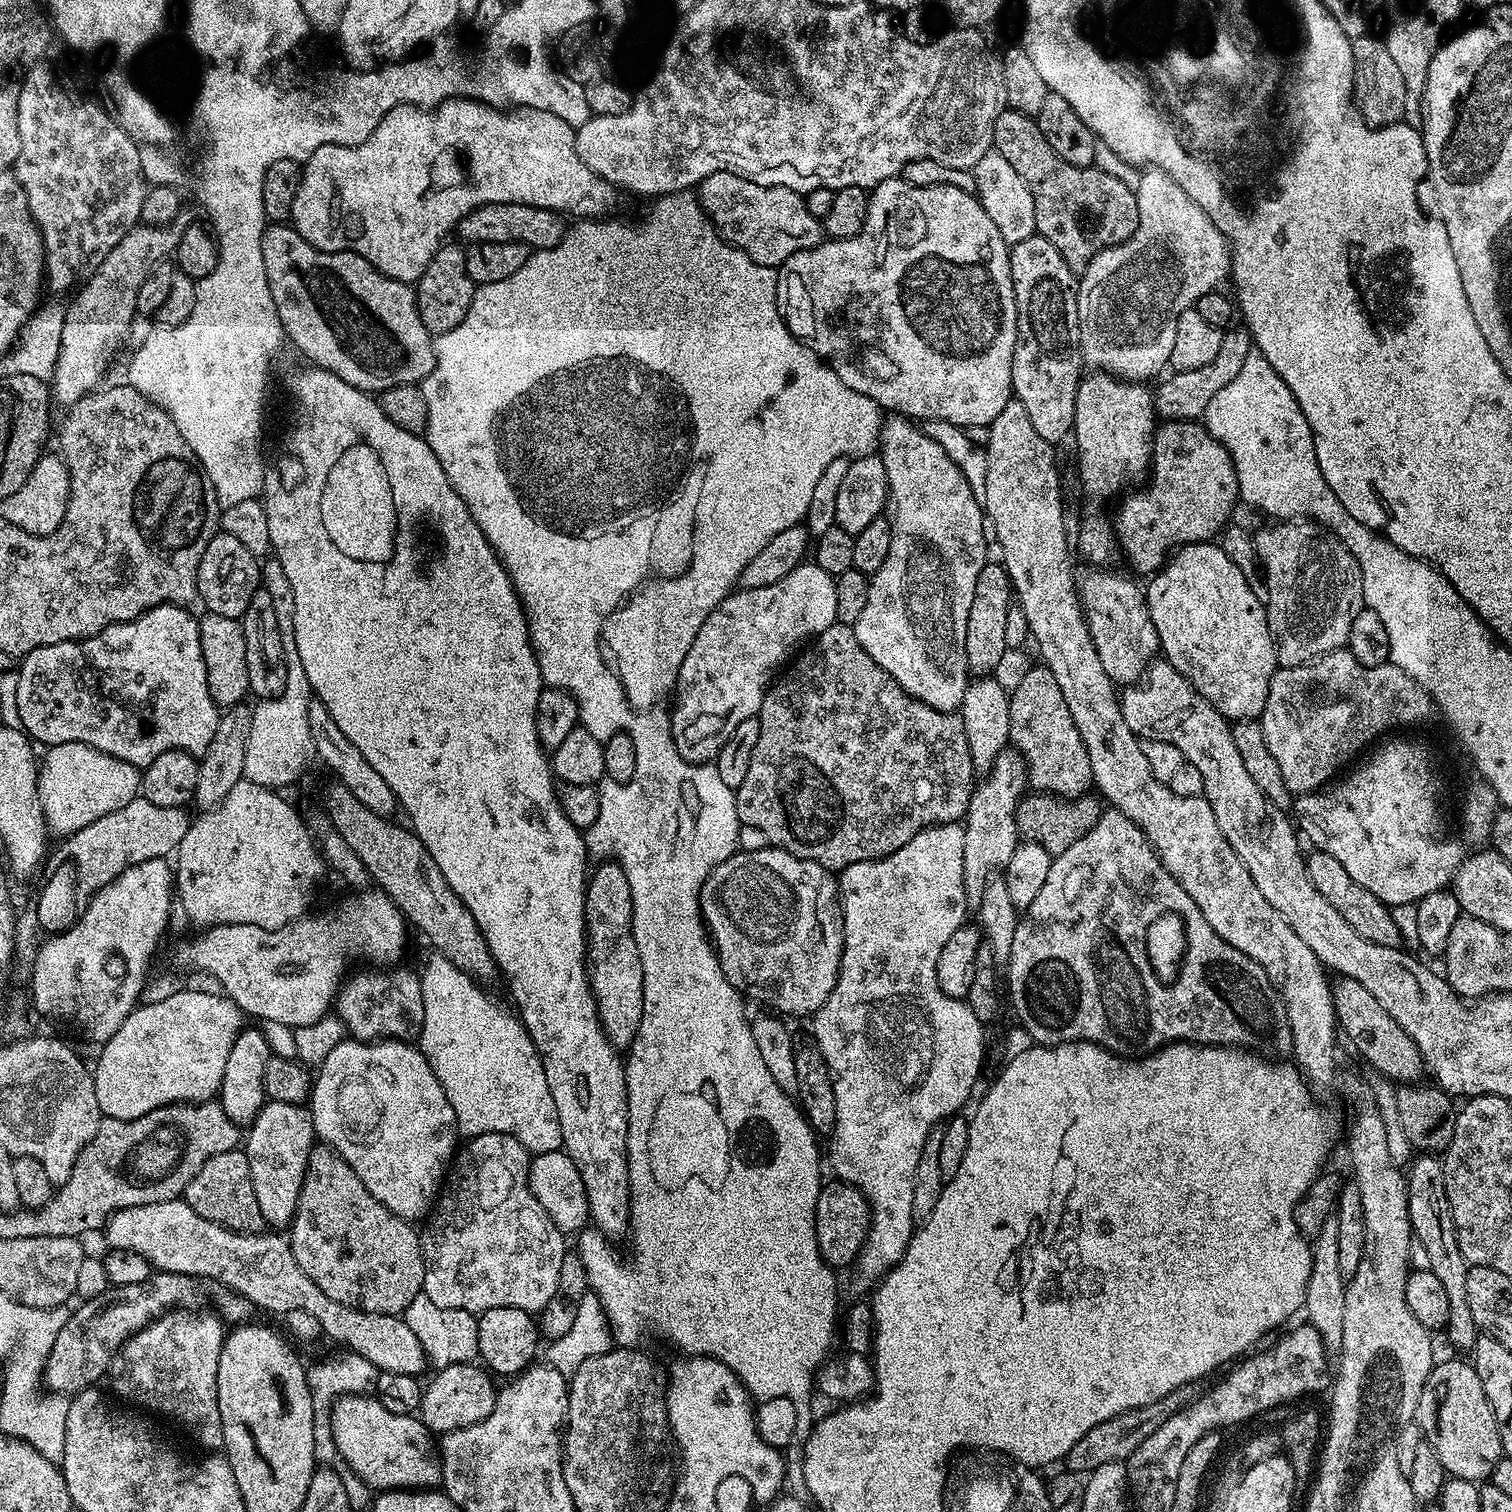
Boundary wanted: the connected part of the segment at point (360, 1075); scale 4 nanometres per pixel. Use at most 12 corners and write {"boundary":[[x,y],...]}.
{"boundary":[[345,1038],[317,1137],[382,1206],[427,1217],[458,1151],[415,1043]]}

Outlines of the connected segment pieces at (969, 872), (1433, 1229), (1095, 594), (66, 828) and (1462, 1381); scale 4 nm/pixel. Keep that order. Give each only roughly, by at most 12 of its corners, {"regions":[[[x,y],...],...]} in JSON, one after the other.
{"regions":[[[1015,748],[975,785],[964,830],[964,889],[979,909],[1018,843],[1028,767]],[[1420,1154],[1406,1168],[1413,1237],[1450,1297],[1446,1335],[1476,1346],[1444,1165]],[[1079,573],[1102,670],[1132,686],[1160,652],[1145,589]],[[78,742],[43,753],[44,821],[67,838],[123,806],[129,765]],[[1433,1363],[1415,1419],[1445,1473],[1477,1482],[1505,1459],[1482,1378]]]}

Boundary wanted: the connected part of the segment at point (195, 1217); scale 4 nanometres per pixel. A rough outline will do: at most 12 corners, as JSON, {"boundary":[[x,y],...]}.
{"boundary":[[183,1198],[113,1212],[108,1248],[217,1280],[253,1309],[306,1310],[377,1373],[429,1367],[403,1315],[322,1294],[289,1241]]}

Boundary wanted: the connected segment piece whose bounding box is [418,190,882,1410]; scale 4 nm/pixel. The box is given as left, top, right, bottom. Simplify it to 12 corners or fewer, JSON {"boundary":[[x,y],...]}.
{"boundary":[[695,191],[435,337],[426,439],[630,782],[613,1341],[812,1404],[822,1148],[700,915],[686,650],[882,409]]}

